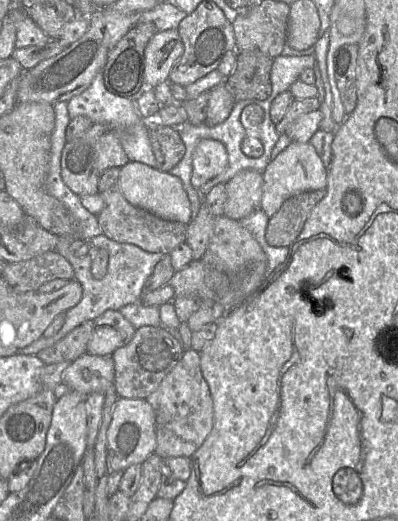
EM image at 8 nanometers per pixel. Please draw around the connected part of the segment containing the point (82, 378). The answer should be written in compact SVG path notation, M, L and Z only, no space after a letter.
M84 353L69 363L62 373L62 382L71 390L85 396L103 393L113 388L115 378L114 361L111 356Z

